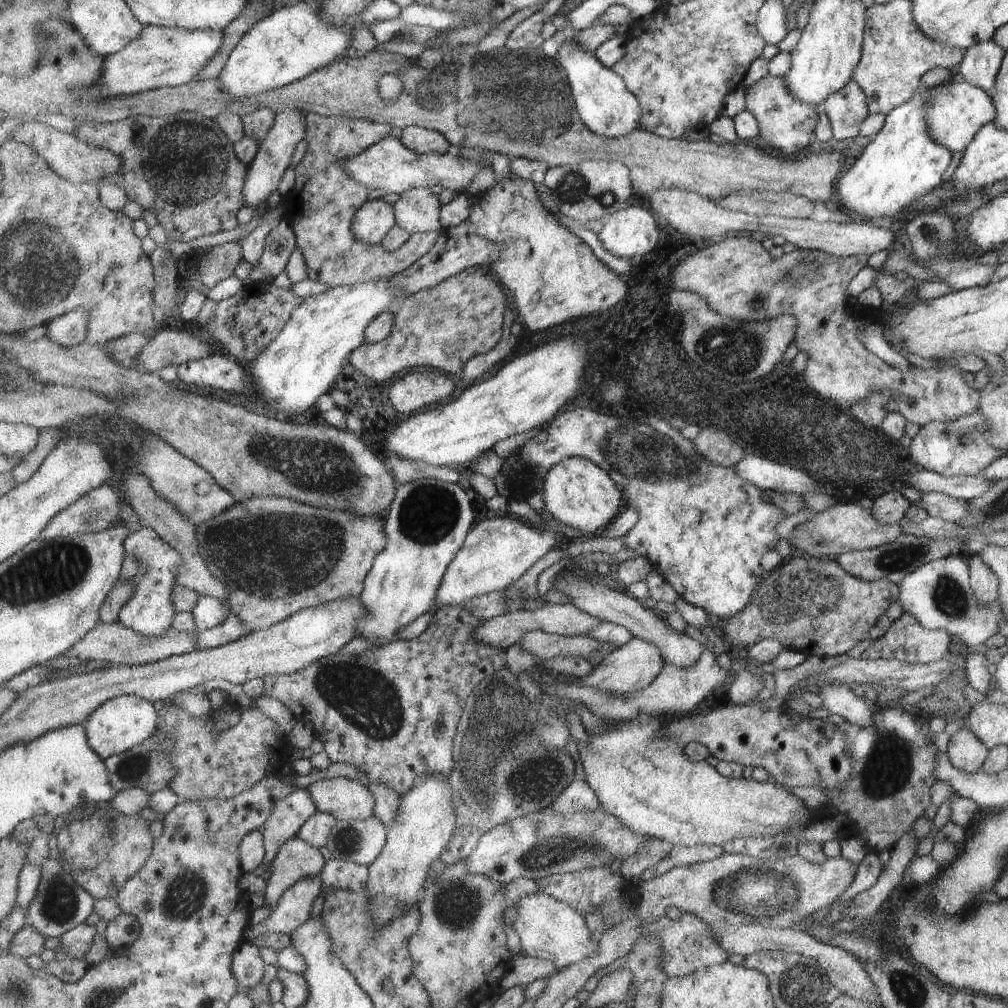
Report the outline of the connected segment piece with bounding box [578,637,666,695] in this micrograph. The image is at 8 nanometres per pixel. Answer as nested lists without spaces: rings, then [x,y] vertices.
[[[634,637],[628,644],[618,647],[612,655],[608,655],[601,664],[595,668],[594,674],[578,679],[585,685],[598,686],[603,691],[610,691],[615,695],[634,694],[647,689],[663,673],[666,660],[654,643],[640,637]]]

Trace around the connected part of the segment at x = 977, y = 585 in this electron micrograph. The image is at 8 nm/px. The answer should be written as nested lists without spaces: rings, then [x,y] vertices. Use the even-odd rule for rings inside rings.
[[[974,555],[970,560],[969,585],[981,603],[992,603],[996,606],[999,595],[999,580],[980,555]]]

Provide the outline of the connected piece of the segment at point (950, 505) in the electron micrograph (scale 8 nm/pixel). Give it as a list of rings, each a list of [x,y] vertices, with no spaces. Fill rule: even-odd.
[[[936,491],[923,493],[919,506],[924,508],[930,517],[938,517],[949,523],[958,523],[969,513],[967,501]]]

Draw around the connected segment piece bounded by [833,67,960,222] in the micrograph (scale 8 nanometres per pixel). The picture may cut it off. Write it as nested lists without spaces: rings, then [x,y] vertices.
[[[958,67],[952,71],[956,71],[956,74],[948,82],[933,88],[921,88],[914,98],[886,115],[882,130],[873,136],[851,169],[835,184],[836,199],[833,205],[841,213],[866,222],[894,217],[942,183],[942,174],[946,172],[953,153],[936,144],[927,134],[923,106],[934,89],[960,79]]]

